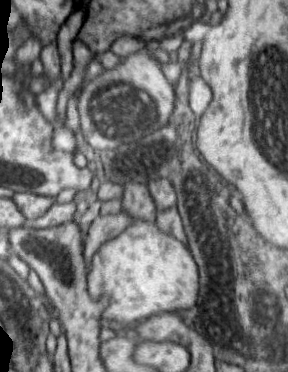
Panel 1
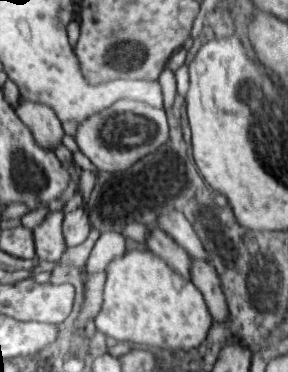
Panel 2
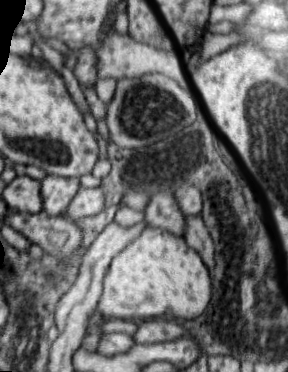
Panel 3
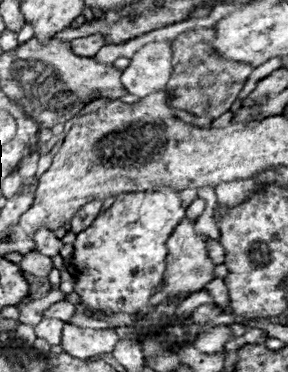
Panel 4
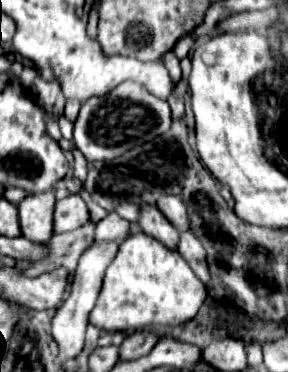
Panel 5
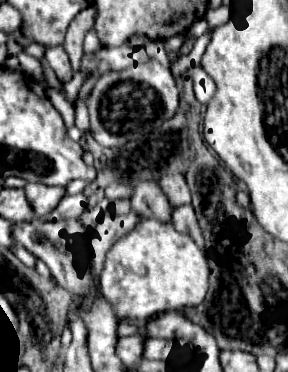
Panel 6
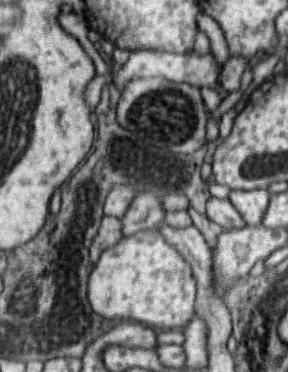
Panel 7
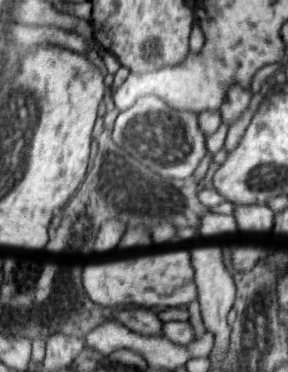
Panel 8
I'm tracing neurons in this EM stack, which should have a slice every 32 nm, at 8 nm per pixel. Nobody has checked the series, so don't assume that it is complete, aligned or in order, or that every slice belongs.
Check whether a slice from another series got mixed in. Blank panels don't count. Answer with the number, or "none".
4

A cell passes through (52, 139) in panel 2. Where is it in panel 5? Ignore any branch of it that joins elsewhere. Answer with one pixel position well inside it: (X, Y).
(49, 96)

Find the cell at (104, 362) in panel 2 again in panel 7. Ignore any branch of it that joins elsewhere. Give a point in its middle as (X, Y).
(172, 357)

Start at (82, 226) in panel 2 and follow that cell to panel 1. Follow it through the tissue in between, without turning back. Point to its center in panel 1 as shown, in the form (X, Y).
(58, 214)

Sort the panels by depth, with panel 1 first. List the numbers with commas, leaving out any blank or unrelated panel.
1, 6, 7, 3, 8, 5, 2

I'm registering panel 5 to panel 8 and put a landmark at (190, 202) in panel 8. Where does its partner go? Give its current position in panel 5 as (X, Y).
(91, 183)

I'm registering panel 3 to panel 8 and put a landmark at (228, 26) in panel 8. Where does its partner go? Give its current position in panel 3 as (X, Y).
(98, 0)

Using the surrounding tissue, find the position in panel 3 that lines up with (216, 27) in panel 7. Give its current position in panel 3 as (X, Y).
(110, 11)

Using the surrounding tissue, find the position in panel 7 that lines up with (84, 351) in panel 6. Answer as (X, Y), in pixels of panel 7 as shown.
(214, 357)

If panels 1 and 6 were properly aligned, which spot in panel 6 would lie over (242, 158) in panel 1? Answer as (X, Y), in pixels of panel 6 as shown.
(251, 152)

